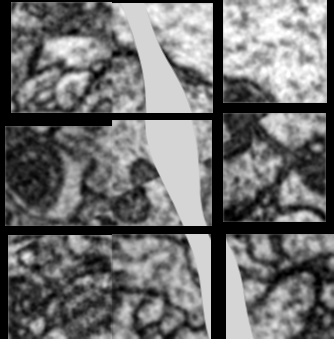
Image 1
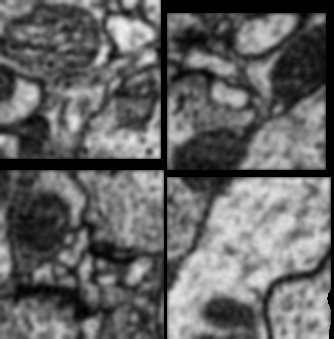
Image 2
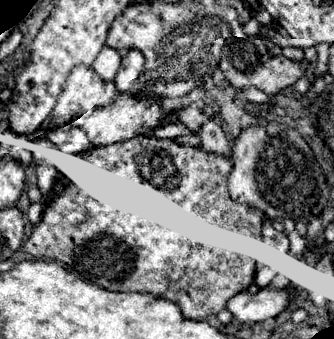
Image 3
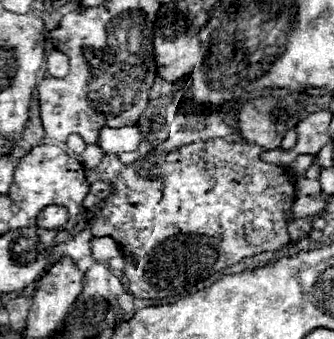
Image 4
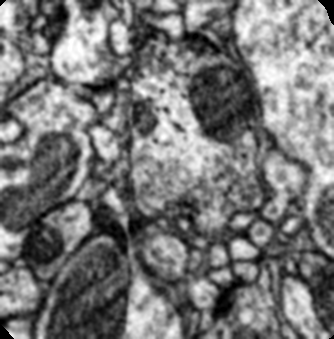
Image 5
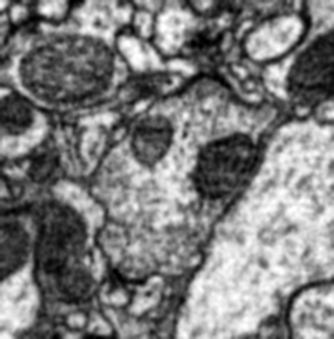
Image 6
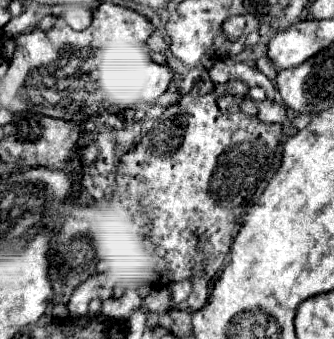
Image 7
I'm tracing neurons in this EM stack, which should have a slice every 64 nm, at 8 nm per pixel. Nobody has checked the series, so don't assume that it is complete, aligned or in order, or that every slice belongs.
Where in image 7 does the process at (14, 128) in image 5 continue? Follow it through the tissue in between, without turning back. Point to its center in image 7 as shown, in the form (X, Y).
(79, 19)

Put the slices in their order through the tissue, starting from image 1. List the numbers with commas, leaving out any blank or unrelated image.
1, 3, 6, 2, 7, 4, 5

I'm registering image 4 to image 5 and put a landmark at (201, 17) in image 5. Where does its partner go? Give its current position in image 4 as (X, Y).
(108, 277)

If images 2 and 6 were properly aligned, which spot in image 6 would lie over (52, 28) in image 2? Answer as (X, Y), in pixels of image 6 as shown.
(68, 59)

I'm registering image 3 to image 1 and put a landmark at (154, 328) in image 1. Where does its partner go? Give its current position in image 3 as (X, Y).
(122, 49)

